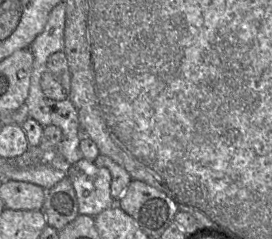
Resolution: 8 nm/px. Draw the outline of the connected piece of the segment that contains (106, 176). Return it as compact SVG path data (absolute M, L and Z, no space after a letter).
M82 158L67 171L78 201L80 215L96 217L116 204L111 196L111 173L107 168Z

